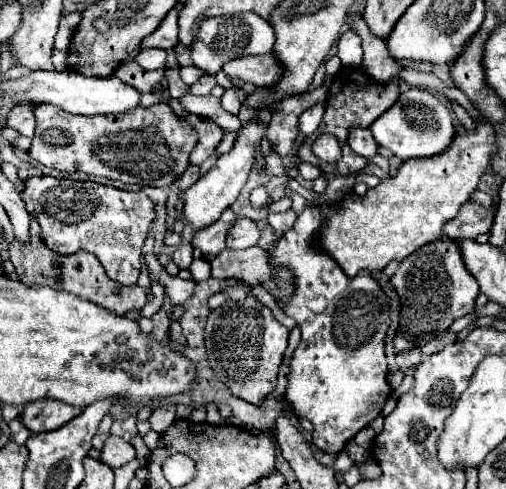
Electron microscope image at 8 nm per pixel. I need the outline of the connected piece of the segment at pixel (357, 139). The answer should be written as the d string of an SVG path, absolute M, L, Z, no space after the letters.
M361 128L351 130L351 132L349 132L349 146L351 146L359 156L365 156L365 158L373 158L373 156L377 156L377 152L379 152L379 144L373 140L371 130L361 130Z

